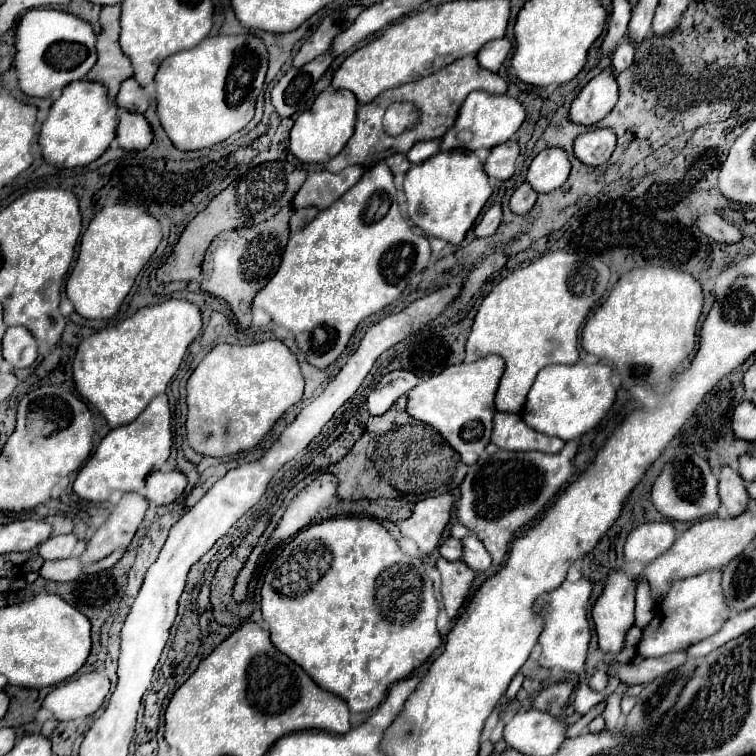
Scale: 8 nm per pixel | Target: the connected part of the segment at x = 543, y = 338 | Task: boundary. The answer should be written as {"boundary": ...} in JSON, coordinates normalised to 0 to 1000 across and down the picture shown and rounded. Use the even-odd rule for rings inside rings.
{"boundary":[[[737,331],[673,362],[636,399],[615,455],[615,479],[634,476],[644,468],[657,468],[668,476],[668,492],[655,524],[655,540],[660,545],[652,553],[649,574],[649,585],[657,593],[673,598],[710,595],[737,601],[747,590],[742,579],[708,571],[687,548],[673,545],[689,545],[697,519],[716,487],[766,479],[763,437],[784,402],[800,389],[803,373],[806,354],[792,341],[766,341],[763,336]]]}

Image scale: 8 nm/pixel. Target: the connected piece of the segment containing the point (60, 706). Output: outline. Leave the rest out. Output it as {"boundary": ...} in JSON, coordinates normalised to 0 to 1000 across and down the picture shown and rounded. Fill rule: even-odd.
{"boundary":[[[115,889],[73,907],[57,926],[57,934],[67,939],[75,952],[107,952],[134,937],[144,907],[144,897],[134,889]]]}

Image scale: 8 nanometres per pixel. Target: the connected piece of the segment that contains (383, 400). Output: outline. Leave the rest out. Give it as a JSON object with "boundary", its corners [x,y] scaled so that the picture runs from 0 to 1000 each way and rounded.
{"boundary":[[[522,489],[515,492],[504,500],[507,505],[501,505],[485,526],[485,537],[488,537],[488,548],[491,550],[504,550],[509,542],[515,542],[515,537],[520,537],[520,532],[538,521],[554,503],[546,492],[541,489]]]}

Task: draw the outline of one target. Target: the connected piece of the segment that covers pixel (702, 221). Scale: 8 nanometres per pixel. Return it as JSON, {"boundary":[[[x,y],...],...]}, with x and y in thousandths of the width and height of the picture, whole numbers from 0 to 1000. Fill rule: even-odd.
{"boundary":[[[935,280],[925,288],[925,304],[954,323],[975,323],[983,317],[983,307],[970,294],[962,294],[946,280]]]}

